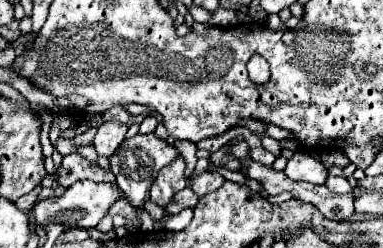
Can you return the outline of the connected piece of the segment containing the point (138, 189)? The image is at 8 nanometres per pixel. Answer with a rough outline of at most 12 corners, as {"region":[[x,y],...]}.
{"region":[[135,134],[111,154],[115,182],[135,208],[157,172],[179,156],[155,134]]}

